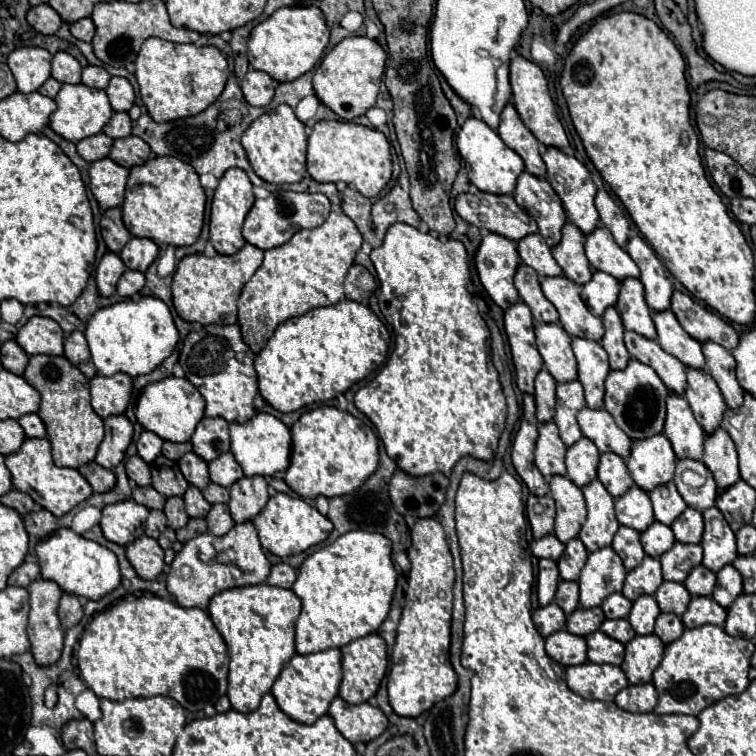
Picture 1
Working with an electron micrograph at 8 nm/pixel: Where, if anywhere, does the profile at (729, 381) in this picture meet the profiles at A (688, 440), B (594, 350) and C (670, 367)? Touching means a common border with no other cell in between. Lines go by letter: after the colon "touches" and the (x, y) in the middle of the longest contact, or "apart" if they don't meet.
A: apart
B: apart
C: apart

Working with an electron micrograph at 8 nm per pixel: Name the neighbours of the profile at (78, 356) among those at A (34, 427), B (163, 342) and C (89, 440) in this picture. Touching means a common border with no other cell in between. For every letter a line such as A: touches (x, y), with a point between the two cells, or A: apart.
A: apart
B: touches (90, 353)
C: touches (76, 367)

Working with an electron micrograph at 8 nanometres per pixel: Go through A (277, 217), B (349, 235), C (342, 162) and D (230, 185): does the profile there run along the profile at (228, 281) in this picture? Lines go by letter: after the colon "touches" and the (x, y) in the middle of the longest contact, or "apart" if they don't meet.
A: touches (255, 245)
B: touches (246, 283)
C: apart
D: touches (233, 253)

